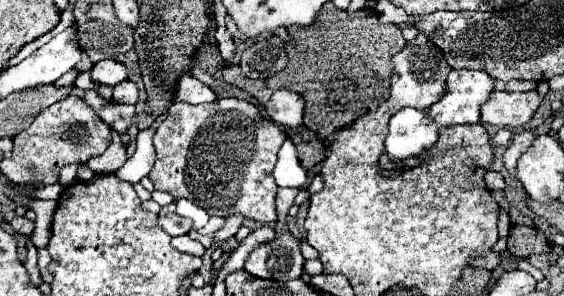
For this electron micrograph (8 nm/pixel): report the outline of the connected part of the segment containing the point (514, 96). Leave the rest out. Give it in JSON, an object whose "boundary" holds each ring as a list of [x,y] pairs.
{"boundary":[[[532,90],[532,92],[496,92],[488,104],[480,110],[480,120],[484,124],[494,124],[494,126],[524,126],[526,122],[532,120],[536,114],[538,106],[542,102],[542,96]]]}

